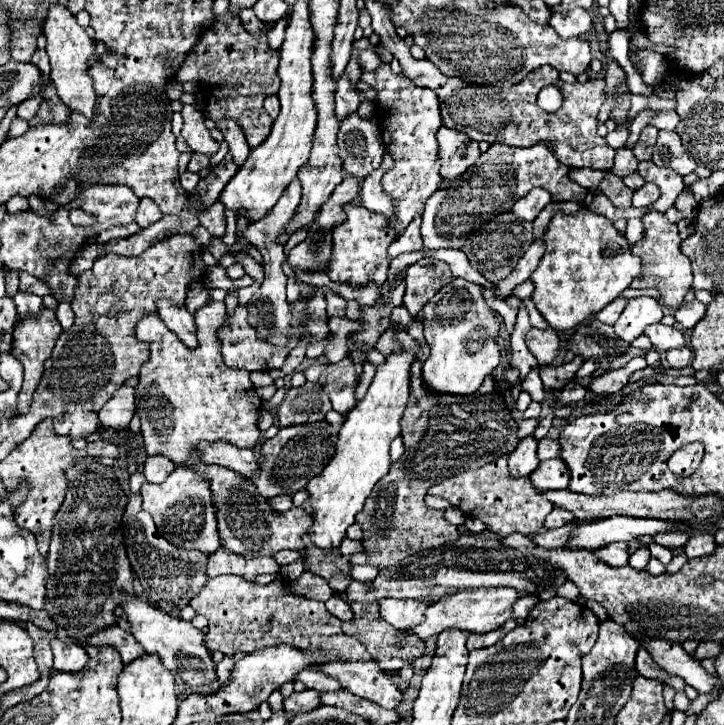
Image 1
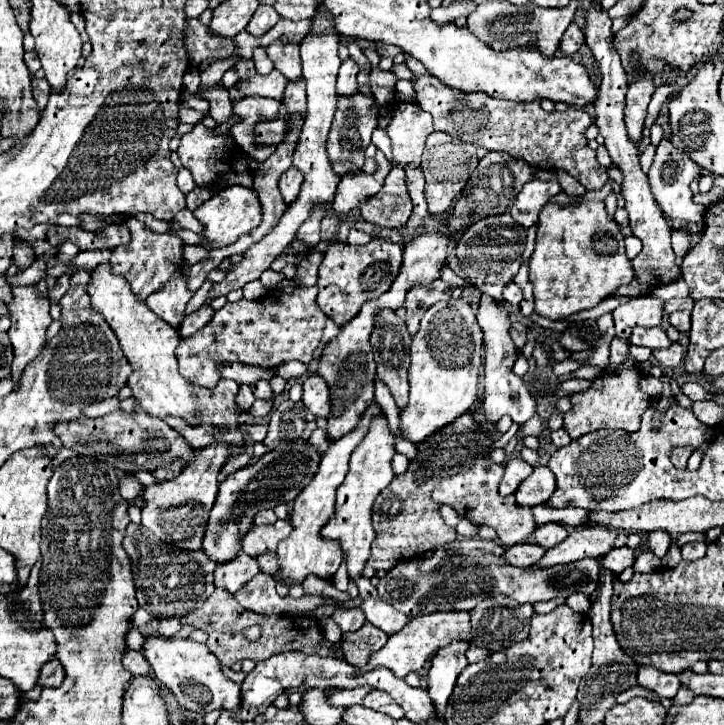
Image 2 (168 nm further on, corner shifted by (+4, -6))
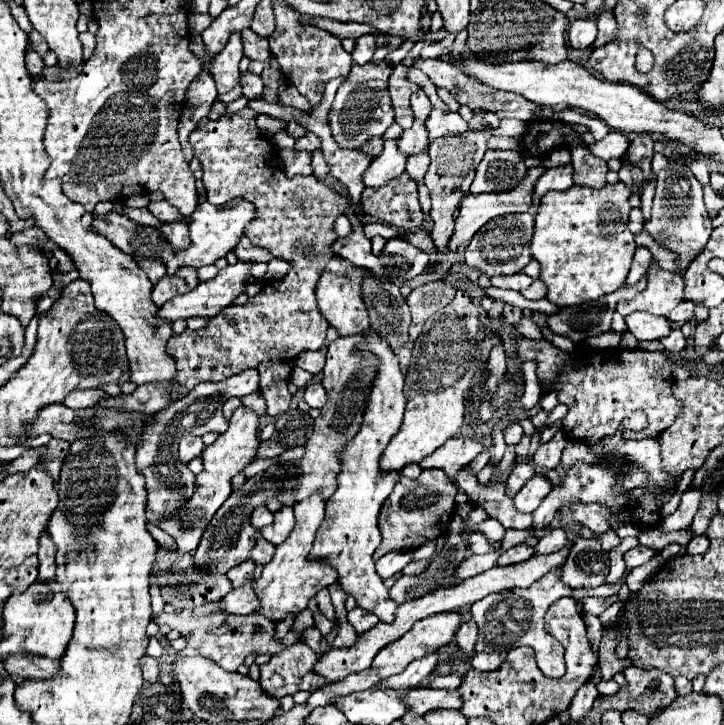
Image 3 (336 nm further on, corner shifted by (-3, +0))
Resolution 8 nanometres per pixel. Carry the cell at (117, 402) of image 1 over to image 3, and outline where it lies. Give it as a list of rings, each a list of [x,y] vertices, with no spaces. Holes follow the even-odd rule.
[[[88,389],[88,391],[76,391],[76,393],[68,393],[68,397],[64,399],[64,405],[70,409],[84,409],[84,407],[92,407],[96,405],[100,399],[104,399],[106,393],[100,389]]]

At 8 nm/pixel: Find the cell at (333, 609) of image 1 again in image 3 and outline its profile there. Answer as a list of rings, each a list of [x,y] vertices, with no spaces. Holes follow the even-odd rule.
[[[356,607],[356,609],[352,609],[348,613],[348,621],[356,629],[356,633],[360,635],[360,633],[366,633],[368,629],[372,629],[378,623],[378,617],[368,613],[368,611],[364,611],[364,609],[360,609],[360,607]]]

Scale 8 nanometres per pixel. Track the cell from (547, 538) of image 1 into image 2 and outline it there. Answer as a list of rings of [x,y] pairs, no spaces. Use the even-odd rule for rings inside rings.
[[[517,543],[511,545],[505,555],[515,567],[531,567],[545,555],[545,547],[537,547],[537,543]]]

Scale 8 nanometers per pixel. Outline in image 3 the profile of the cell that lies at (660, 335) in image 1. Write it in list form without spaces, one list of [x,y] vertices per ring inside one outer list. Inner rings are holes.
[[[630,313],[624,317],[626,329],[638,339],[638,341],[648,341],[648,339],[662,339],[672,331],[670,323],[666,317],[652,317],[650,313]]]

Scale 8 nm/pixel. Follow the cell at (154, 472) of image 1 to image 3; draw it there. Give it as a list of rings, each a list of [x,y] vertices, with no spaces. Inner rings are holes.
[[[184,435],[180,439],[180,447],[178,447],[178,453],[180,453],[180,459],[184,463],[192,461],[194,457],[198,457],[204,449],[204,443],[202,443],[202,437],[194,437],[194,435]]]

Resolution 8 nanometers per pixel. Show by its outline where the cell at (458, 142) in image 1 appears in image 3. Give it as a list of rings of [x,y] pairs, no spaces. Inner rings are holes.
[[[466,131],[462,135],[440,137],[428,149],[430,167],[424,175],[424,183],[430,189],[430,197],[432,197],[430,217],[434,221],[434,227],[430,231],[430,237],[436,245],[436,249],[448,247],[448,237],[452,237],[452,229],[454,229],[454,213],[460,207],[462,197],[468,195],[470,183],[474,179],[474,171],[486,153],[488,137],[490,137],[488,131]]]

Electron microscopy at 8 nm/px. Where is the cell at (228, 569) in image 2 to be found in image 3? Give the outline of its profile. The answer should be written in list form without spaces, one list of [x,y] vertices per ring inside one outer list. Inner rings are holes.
[[[248,559],[240,565],[236,565],[232,571],[228,571],[228,579],[232,581],[234,587],[242,587],[244,583],[250,583],[254,579],[254,563]]]

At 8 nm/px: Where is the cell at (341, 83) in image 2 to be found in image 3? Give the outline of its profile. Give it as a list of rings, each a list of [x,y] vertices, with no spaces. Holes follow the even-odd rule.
[[[362,35],[356,39],[356,49],[352,51],[352,59],[358,63],[358,65],[364,65],[372,59],[376,51],[376,39],[374,35]]]

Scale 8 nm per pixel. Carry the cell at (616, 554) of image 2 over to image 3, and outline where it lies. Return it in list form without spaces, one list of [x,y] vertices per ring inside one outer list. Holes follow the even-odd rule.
[[[638,545],[638,547],[630,549],[628,553],[624,553],[623,559],[628,568],[635,568],[651,560],[654,555],[656,555],[654,549]]]

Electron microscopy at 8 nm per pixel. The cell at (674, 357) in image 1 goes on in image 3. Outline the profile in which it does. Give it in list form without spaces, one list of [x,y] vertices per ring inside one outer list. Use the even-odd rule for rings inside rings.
[[[672,329],[670,335],[662,337],[660,341],[666,347],[666,353],[680,353],[686,347],[686,339],[684,339],[684,335],[682,335],[680,329]]]

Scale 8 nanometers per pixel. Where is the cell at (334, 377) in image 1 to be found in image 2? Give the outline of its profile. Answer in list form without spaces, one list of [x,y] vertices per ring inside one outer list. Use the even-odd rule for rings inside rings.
[[[317,373],[303,381],[303,403],[317,417],[329,417],[329,385]]]

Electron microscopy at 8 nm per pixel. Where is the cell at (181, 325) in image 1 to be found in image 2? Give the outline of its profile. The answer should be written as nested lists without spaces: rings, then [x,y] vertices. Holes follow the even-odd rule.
[[[183,263],[181,269],[175,273],[175,277],[161,289],[147,297],[147,307],[155,311],[159,317],[163,317],[173,329],[179,329],[183,317],[185,317],[185,305],[191,299],[189,289],[185,287],[187,277],[187,265]]]

